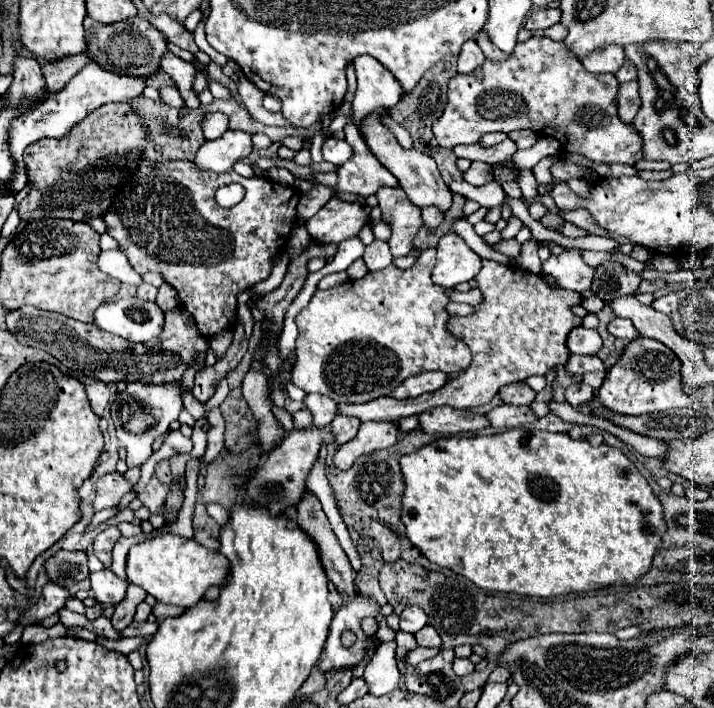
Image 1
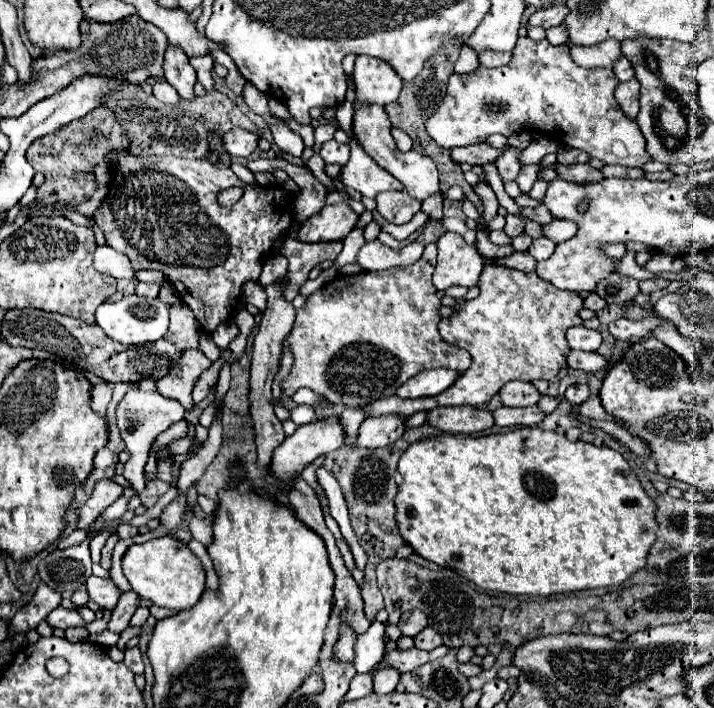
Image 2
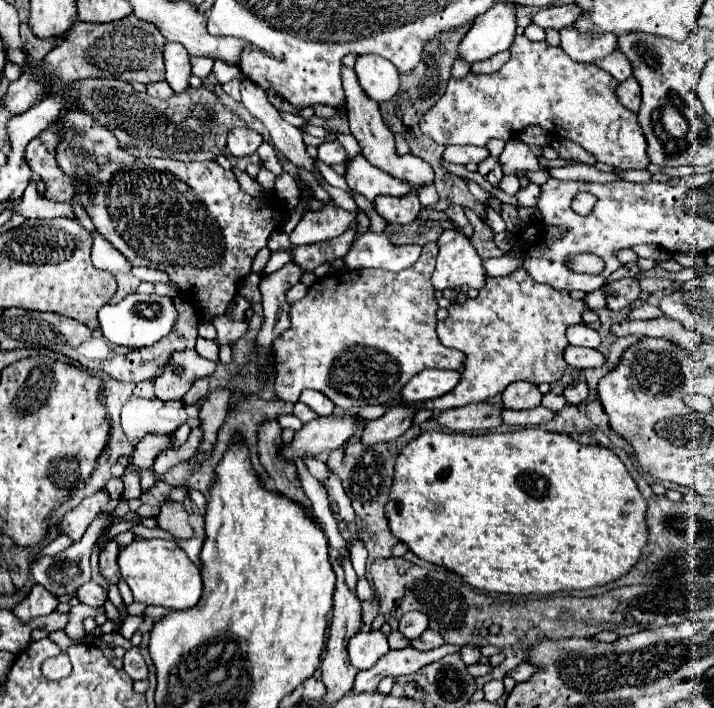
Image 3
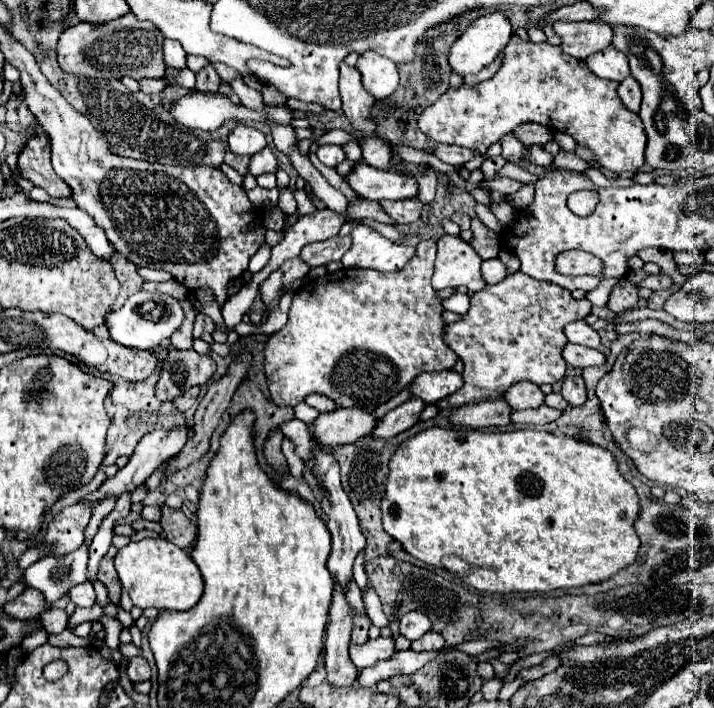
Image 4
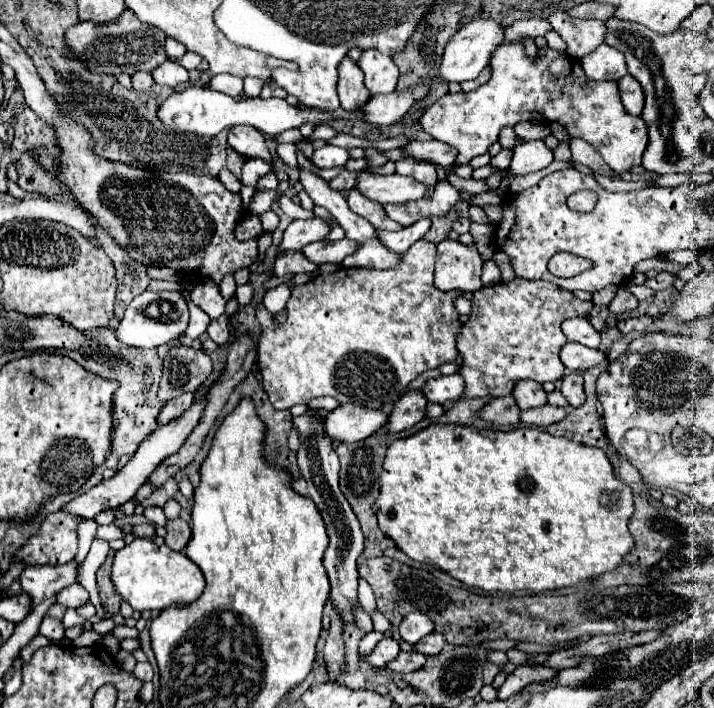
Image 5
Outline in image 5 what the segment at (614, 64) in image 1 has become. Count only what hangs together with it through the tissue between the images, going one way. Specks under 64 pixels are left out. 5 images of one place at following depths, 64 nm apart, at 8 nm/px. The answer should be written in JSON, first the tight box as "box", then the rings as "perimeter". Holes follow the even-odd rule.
{"box":[548,10,606,58],"perimeter":[[[556,10],[548,16],[552,28],[564,38],[568,46],[568,56],[582,58],[604,42],[606,26],[602,20],[582,20],[566,16],[566,10]]]}

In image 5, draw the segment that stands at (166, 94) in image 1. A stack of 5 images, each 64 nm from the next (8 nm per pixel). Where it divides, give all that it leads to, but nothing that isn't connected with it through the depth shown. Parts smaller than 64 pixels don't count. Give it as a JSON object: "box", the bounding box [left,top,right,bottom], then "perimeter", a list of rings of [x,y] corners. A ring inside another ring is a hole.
{"box":[132,72,154,90],"perimeter":[[[136,72],[136,74],[132,74],[132,88],[134,90],[148,90],[150,86],[152,86],[154,82],[152,82],[152,76],[148,74],[148,72]]]}

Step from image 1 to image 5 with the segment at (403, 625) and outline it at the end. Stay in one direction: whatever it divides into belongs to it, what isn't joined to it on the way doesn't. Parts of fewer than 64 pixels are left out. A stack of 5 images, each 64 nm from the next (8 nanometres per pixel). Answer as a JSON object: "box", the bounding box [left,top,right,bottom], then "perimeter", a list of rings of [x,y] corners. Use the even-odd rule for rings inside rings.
{"box":[400,612,434,644],"perimeter":[[[410,612],[400,622],[400,636],[404,642],[410,642],[410,644],[416,644],[424,636],[428,636],[432,630],[434,630],[432,620],[428,620],[428,616],[424,616],[422,612]]]}

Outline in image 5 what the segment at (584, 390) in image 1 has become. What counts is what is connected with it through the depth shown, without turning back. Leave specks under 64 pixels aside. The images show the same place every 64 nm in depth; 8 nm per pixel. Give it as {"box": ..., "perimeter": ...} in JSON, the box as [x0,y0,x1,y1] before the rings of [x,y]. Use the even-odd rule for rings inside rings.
{"box":[560,374,586,408],"perimeter":[[[568,374],[568,376],[564,376],[560,392],[564,394],[564,398],[568,400],[568,404],[572,408],[580,408],[584,404],[584,400],[586,400],[584,390],[582,390],[582,374]]]}

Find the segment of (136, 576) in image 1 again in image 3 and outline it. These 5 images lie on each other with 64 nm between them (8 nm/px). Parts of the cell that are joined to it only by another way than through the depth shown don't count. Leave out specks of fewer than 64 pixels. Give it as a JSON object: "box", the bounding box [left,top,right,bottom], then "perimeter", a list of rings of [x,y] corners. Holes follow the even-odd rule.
{"box":[118,540,202,610],"perimeter":[[[134,540],[118,554],[118,568],[122,580],[130,586],[134,600],[146,606],[164,606],[170,610],[188,610],[202,596],[200,568],[186,556],[186,552],[172,540]]]}

